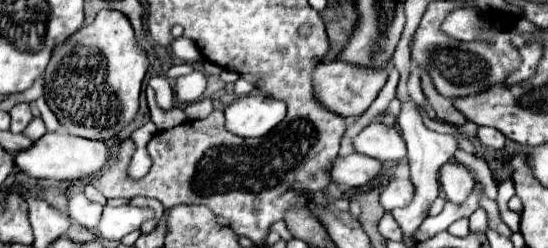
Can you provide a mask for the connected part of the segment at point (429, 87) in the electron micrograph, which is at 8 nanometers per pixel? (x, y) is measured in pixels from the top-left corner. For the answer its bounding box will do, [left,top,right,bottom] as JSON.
[421,74,467,126]

